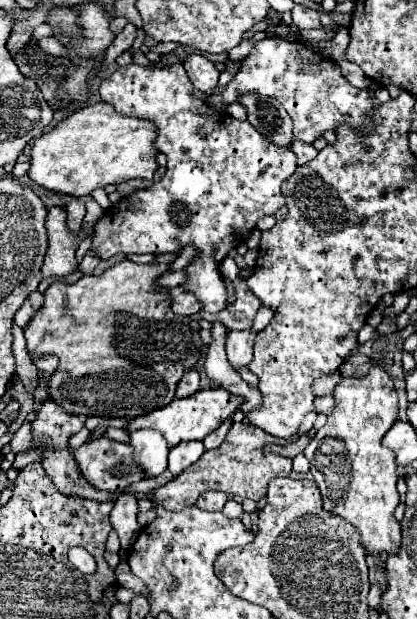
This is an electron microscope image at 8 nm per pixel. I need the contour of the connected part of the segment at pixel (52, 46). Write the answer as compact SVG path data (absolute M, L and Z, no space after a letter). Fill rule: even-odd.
M43 38L38 41L38 46L45 50L48 54L51 54L55 57L65 56L67 50L56 38Z

